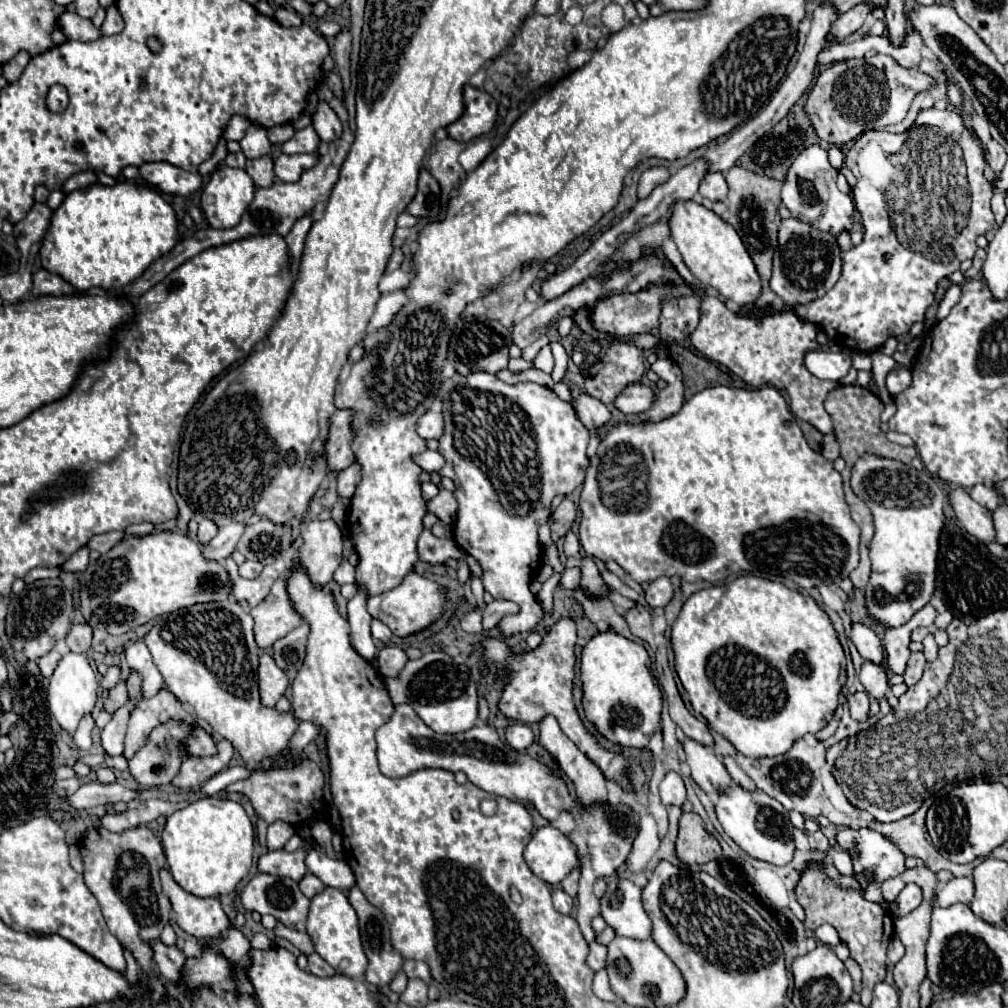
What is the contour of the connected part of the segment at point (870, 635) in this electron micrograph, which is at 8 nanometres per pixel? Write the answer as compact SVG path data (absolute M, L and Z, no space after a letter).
M852 623L850 639L856 645L858 653L862 655L862 659L878 663L878 665L884 661L884 647L882 647L878 635L870 627L866 627L862 623Z

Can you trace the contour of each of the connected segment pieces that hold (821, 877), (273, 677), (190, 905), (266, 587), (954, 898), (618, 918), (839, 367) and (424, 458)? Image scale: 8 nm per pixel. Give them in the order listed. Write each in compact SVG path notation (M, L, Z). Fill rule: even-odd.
M814 861L808 863L806 869L800 875L800 881L796 883L796 899L798 903L804 907L806 911L806 921L804 925L808 929L816 929L822 923L832 925L838 935L840 941L848 945L850 949L850 957L856 959L862 967L862 1005L870 1007L872 1001L872 989L876 983L884 981L886 975L886 945L894 935L894 921L890 917L890 913L880 905L880 903L872 903L864 899L864 891L862 889L844 889L840 887L834 879L830 879L824 873L824 863L822 861Z
M260 655L260 669L258 669L258 685L260 685L260 699L266 707L274 707L278 699L286 693L288 677L286 673L274 663L272 655Z
M166 867L160 869L160 879L162 879L164 895L172 903L174 921L182 931L198 939L208 939L208 937L220 937L230 927L230 921L222 911L222 905L218 899L212 899L212 897L202 899L184 891L172 879Z
M226 559L226 569L230 573L232 579L232 595L236 601L246 603L250 609L256 607L258 603L262 603L272 587L272 583L276 579L286 573L287 567L282 559L275 559L275 561L264 566L262 573L256 579L240 579L238 575L238 565L233 559Z
M954 877L938 889L938 905L950 907L954 903L970 903L974 897L974 883L970 877Z
M614 879L600 899L600 915L618 937L648 939L652 921L642 909L642 889L628 879Z
M810 351L806 355L806 367L812 375L818 379L830 379L830 381L840 381L842 377L848 375L852 367L852 351Z
M424 451L420 455L414 455L412 457L424 471L432 473L432 471L440 471L442 465L444 465L444 457L438 453L438 451Z

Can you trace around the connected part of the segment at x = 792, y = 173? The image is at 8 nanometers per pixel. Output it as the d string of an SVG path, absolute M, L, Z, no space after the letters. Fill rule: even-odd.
M812 145L808 149L804 149L796 161L792 163L792 167L786 173L786 181L782 187L782 203L790 209L790 215L808 223L810 227L816 227L820 231L826 231L834 237L838 237L842 231L850 231L852 229L852 215L854 215L854 203L852 197L842 193L836 187L836 175L838 171L830 165L828 155L822 147Z

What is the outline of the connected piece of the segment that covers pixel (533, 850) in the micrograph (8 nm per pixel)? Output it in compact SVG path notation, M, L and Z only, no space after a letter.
M546 825L540 827L534 833L532 841L526 845L524 861L538 879L556 885L572 869L576 869L578 853L562 831L552 825Z

